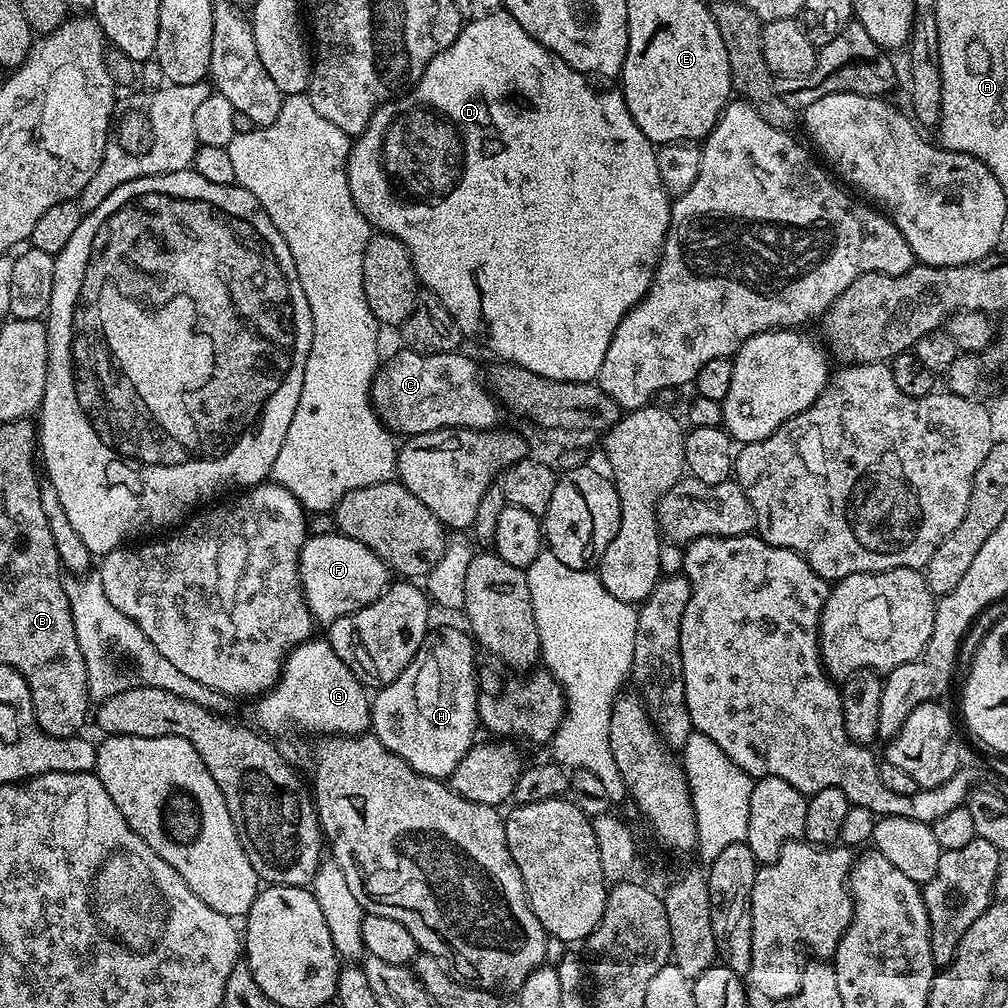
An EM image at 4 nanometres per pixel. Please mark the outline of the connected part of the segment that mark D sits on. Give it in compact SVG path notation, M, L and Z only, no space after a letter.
M497 10L486 14L486 18L467 21L461 27L458 38L454 38L452 45L446 50L442 50L428 63L426 70L422 74L422 78L417 84L413 84L411 88L397 96L396 99L389 100L388 103L380 105L376 109L375 114L370 118L370 122L366 126L364 133L361 136L355 137L352 152L348 156L350 194L354 198L358 210L366 217L369 225L377 233L398 238L404 243L406 250L410 250L412 261L414 262L414 270L416 271L417 278L420 279L421 285L427 291L433 292L442 302L442 306L446 306L446 310L450 310L450 318L454 318L454 322L458 322L461 333L467 339L469 336L470 339L477 340L480 344L485 344L496 355L496 358L499 358L501 361L517 364L526 370L534 370L534 374L542 374L542 378L554 378L555 380L565 380L566 382L592 382L599 377L600 367L606 358L606 349L610 346L610 338L614 338L614 330L618 330L618 322L622 322L622 318L626 318L629 310L648 293L648 288L652 285L652 279L654 278L656 267L660 261L660 255L664 249L664 239L672 221L673 201L669 197L666 186L662 186L662 177L658 174L656 148L652 141L645 140L642 133L638 130L634 118L630 118L630 110L619 91L604 92L599 96L592 89L592 84L588 80L591 79L585 73L574 71L569 64L562 62L562 58L558 58L550 50L542 47L537 40L530 38L530 34L526 34L526 30L522 30L522 26L518 26L518 22L509 12Z

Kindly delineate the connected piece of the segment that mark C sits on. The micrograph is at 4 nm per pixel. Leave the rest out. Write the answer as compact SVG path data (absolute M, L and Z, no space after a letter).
M400 350L400 353L397 356L392 356L388 361L381 363L379 365L376 376L372 379L372 407L376 409L377 416L380 417L381 420L384 421L385 425L393 433L401 434L400 432L404 432L403 435L405 437L417 436L418 434L426 434L427 432L433 432L434 430L438 430L439 428L474 428L477 430L492 430L497 427L496 424L500 420L500 412L502 413L501 405L498 403L495 396L492 395L485 377L482 375L482 368L480 372L480 368L475 364L474 361L471 360L468 356L463 356L463 351L457 350L455 352L443 352L442 354L426 354L423 356L422 354L418 354L417 352L413 352L411 350Z

